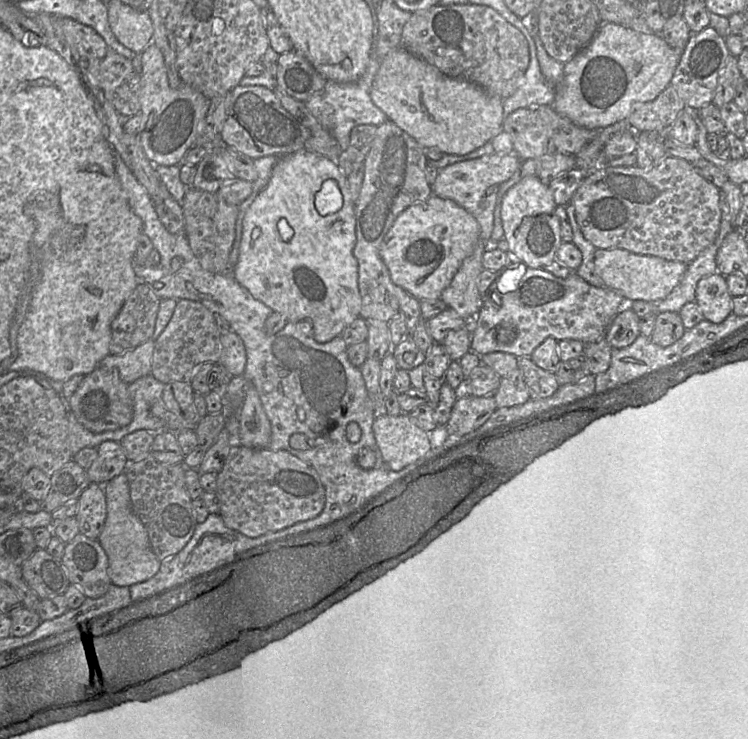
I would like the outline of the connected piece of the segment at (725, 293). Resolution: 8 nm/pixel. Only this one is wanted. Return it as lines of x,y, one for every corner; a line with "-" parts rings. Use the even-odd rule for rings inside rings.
718,272
703,277
697,284
695,302
710,322
724,321
732,313
732,300
726,278

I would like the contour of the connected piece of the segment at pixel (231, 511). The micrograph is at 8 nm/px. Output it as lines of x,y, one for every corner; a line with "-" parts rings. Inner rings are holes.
234,445
217,473
214,491
224,524
254,538
316,517
325,504
325,489
316,470
286,450

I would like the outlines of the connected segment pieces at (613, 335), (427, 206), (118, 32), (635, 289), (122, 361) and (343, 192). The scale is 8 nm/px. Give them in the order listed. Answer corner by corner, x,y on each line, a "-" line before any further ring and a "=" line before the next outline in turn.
625,305
613,319
604,339
613,349
622,349
632,344
640,334
640,317
=
432,193
425,200
408,206
397,216
381,242
380,256
394,284
419,300
436,300
450,284
463,260
472,253
479,233
479,224
470,212
455,201
=
109,1
108,21
116,39
136,54
141,54
154,39
153,22
149,12
135,8
119,1
=
596,249
594,268
607,288
620,293
625,301
643,300
659,302
666,298
679,284
687,270
687,265
651,255
635,254
624,249
=
147,340
132,350
119,355
108,355
100,366
117,370
120,378
126,383
150,374
155,340
=
305,148
280,157
267,186
245,213
239,258
232,276
255,299
282,314
288,322
311,321
314,339
320,343
329,342
360,317
358,261
353,254
355,226
355,202
350,195
347,176
340,170
337,160

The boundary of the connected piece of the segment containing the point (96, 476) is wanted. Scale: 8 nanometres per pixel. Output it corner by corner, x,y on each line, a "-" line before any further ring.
104,441
96,449
97,458
86,470
91,483
107,483
124,472
127,458
119,442

